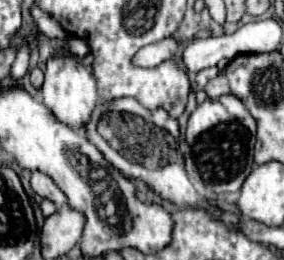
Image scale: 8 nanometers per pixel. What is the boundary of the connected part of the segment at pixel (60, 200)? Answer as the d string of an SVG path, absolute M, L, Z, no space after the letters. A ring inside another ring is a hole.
M33 172L31 176L31 188L41 196L41 198L47 198L51 202L55 202L55 206L63 206L67 204L67 198L65 194L59 190L59 186L43 172Z

